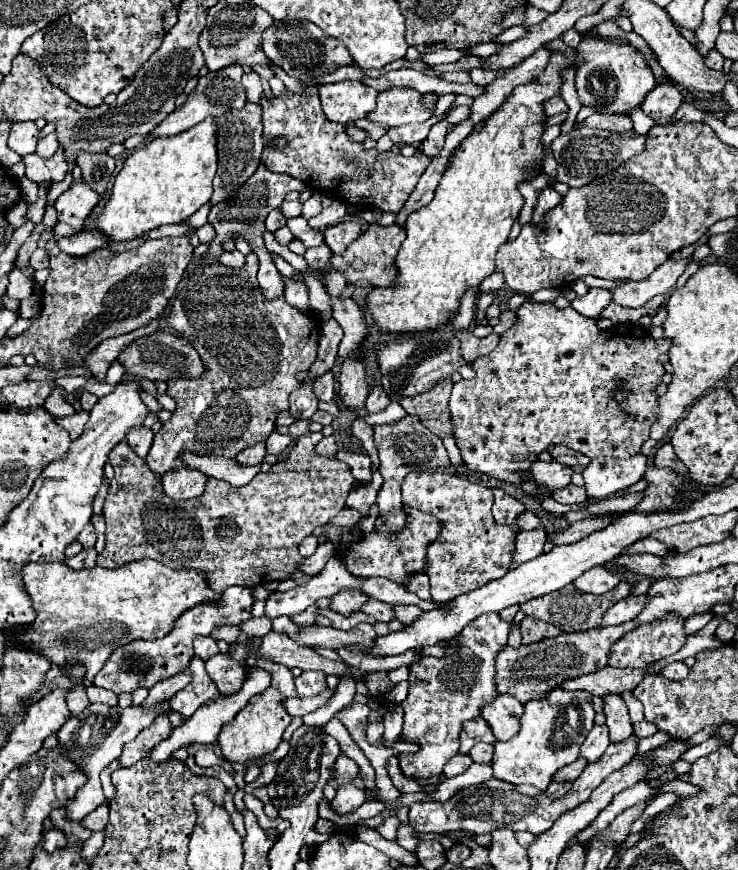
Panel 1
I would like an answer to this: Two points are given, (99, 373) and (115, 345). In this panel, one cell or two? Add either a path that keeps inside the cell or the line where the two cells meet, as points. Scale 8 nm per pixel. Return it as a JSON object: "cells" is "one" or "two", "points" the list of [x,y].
{"cells":"one","points":[[97,364]]}

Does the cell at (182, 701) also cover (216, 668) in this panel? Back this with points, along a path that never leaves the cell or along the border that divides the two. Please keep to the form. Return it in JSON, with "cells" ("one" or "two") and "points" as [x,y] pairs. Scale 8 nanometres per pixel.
{"cells":"two","points":[[204,661],[207,674],[209,675],[209,678],[211,678],[211,680],[215,683],[216,689],[219,691],[220,695]]}

